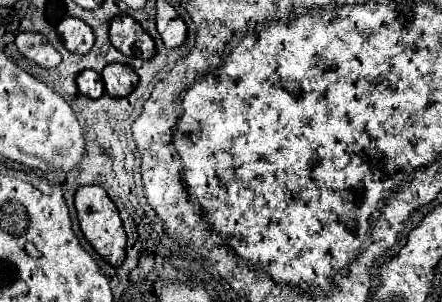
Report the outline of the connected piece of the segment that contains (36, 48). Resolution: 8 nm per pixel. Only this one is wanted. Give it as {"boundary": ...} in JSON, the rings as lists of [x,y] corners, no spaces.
{"boundary":[[[22,32],[16,36],[16,46],[20,54],[34,60],[42,68],[54,68],[60,64],[60,54],[54,50],[54,46],[36,32]]]}

